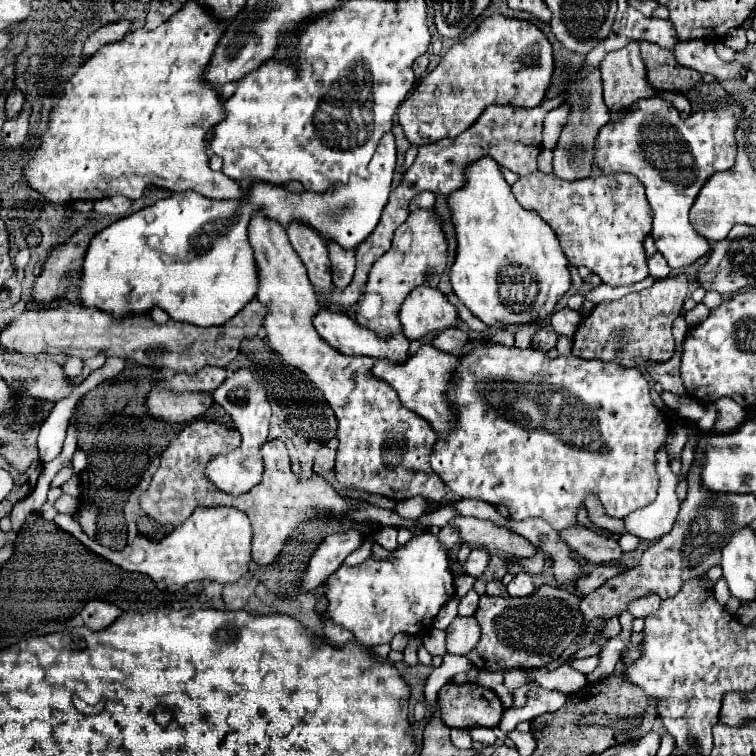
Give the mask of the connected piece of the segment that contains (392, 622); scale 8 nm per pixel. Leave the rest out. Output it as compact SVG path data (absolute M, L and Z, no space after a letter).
M424 532L418 536L412 536L412 540L404 546L400 546L390 560L374 560L368 558L358 566L340 566L330 578L328 578L328 610L324 612L324 618L332 618L336 624L348 628L354 632L356 640L364 644L366 648L390 642L394 634L404 632L410 636L426 632L440 608L454 596L454 576L448 568L446 552L440 548L440 542L434 534Z

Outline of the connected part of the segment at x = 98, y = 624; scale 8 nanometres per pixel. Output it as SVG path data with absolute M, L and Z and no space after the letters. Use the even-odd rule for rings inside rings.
M90 600L90 602L86 602L86 606L82 608L80 614L84 618L84 624L90 630L102 630L102 628L110 626L122 614L122 610L112 602Z

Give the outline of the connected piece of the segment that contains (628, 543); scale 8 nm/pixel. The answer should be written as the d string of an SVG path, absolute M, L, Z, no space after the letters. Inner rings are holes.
M622 534L622 536L618 536L618 544L620 544L620 548L624 552L634 552L640 546L640 542L642 540L638 536L634 536L634 534Z

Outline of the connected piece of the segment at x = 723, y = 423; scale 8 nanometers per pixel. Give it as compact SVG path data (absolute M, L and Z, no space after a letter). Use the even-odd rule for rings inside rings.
M720 398L720 402L714 402L714 406L718 410L718 420L712 432L732 432L746 418L746 410L740 404L732 402L730 398Z

